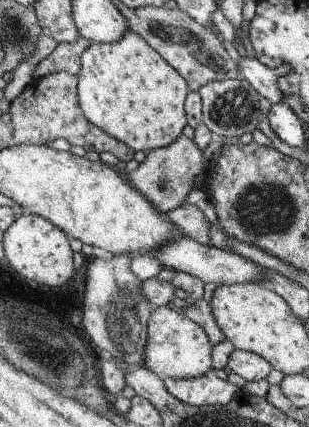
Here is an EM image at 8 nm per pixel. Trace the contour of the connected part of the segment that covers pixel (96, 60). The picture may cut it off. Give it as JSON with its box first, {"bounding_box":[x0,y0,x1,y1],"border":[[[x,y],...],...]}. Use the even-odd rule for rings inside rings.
{"bounding_box":[78,30,189,152],"border":[[[129,30],[118,42],[92,42],[82,53],[78,77],[78,102],[88,120],[109,135],[126,143],[136,152],[150,152],[168,146],[181,136],[187,125],[184,103],[189,92],[187,82],[143,37]]]}

